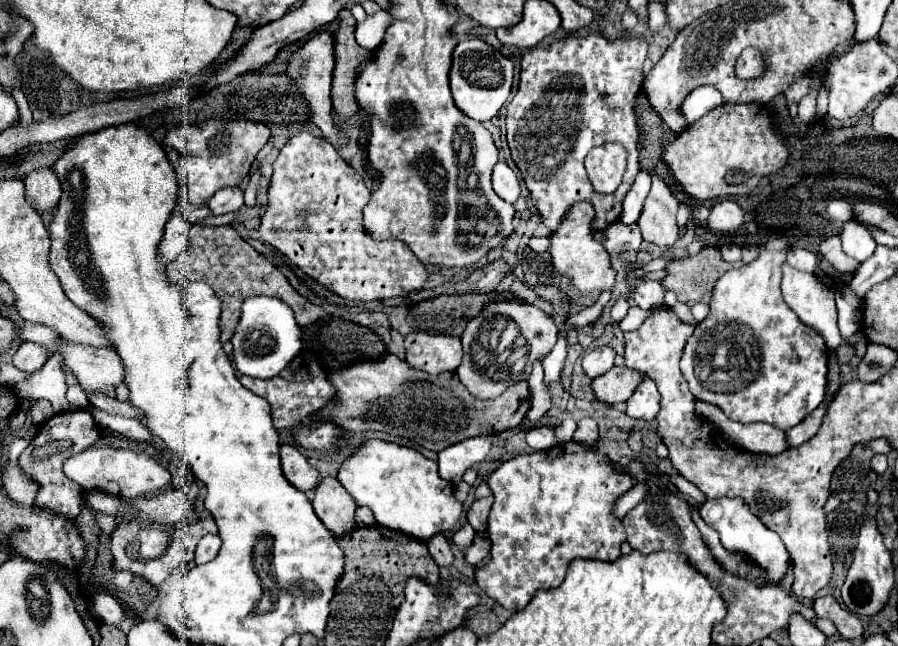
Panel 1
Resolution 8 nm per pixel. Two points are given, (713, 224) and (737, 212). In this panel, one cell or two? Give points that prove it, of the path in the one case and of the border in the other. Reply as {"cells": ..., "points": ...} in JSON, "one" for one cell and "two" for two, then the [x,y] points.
{"cells":"one","points":[[725,217]]}

